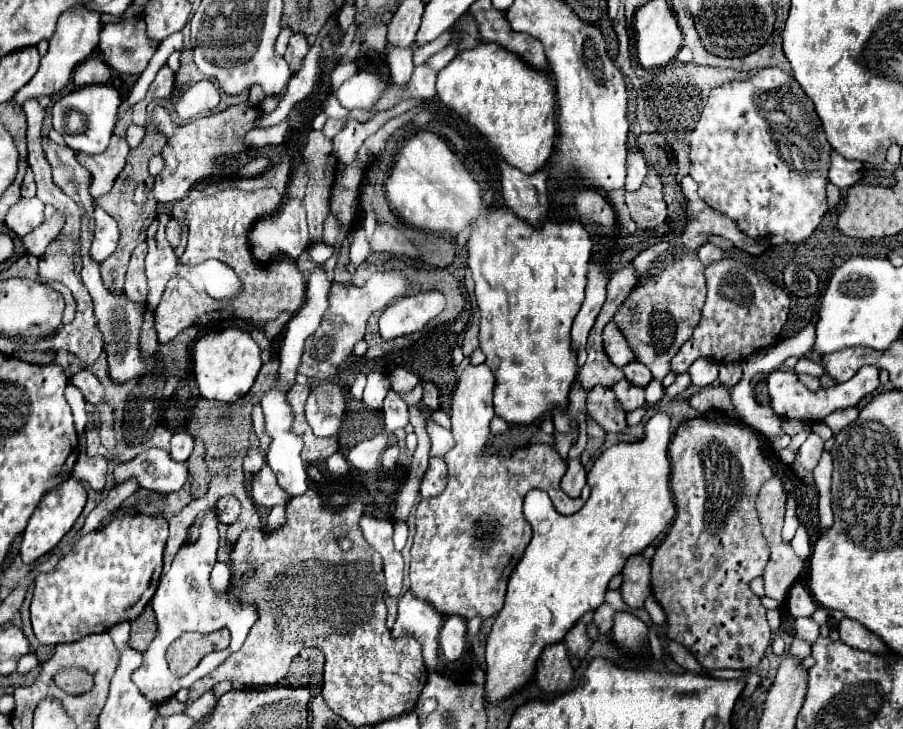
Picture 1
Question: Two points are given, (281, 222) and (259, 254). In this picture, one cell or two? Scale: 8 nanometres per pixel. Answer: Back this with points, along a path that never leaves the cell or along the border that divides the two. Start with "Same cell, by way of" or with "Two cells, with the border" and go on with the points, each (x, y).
Same cell, by way of (270, 240)

